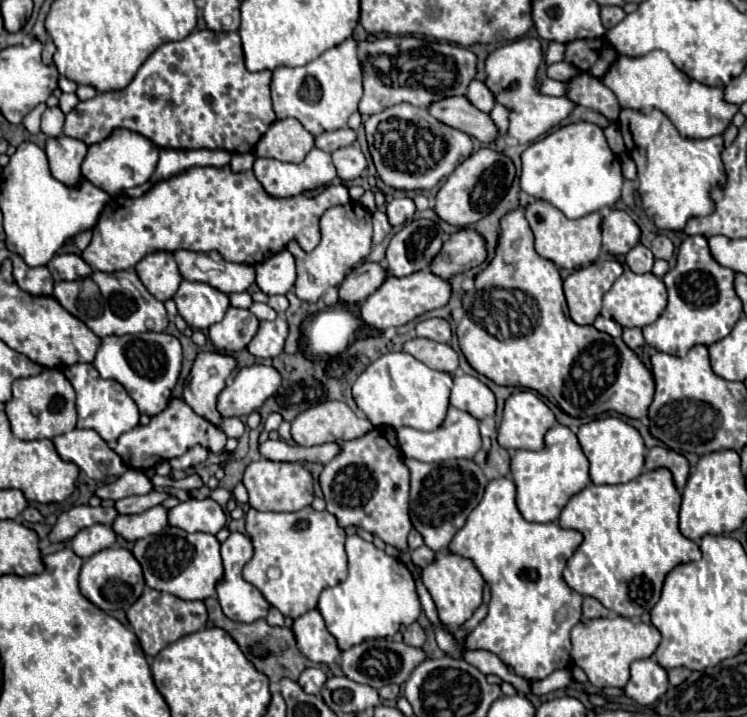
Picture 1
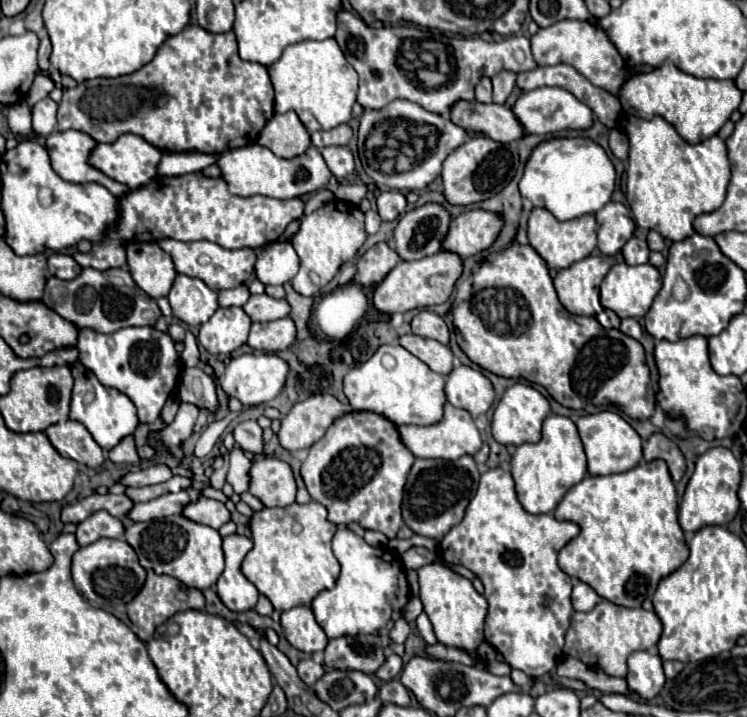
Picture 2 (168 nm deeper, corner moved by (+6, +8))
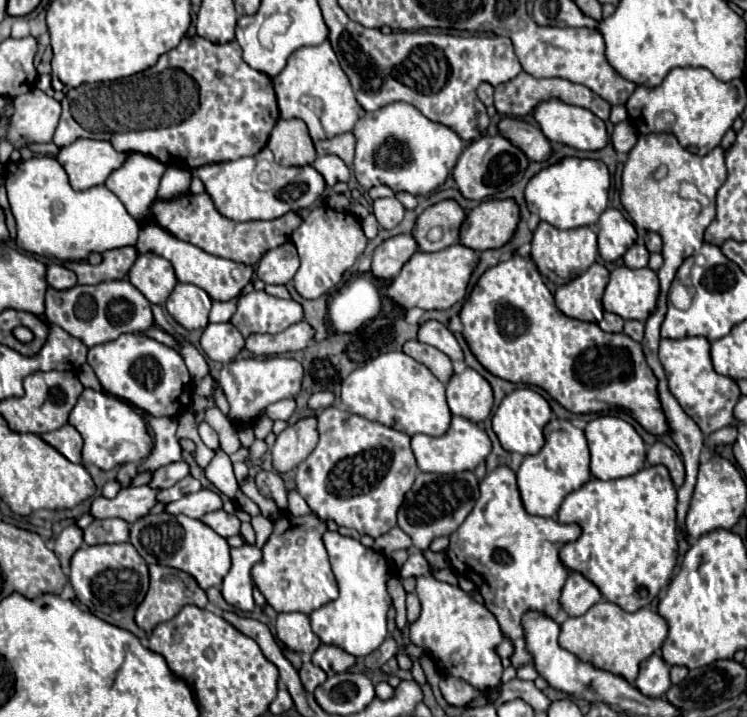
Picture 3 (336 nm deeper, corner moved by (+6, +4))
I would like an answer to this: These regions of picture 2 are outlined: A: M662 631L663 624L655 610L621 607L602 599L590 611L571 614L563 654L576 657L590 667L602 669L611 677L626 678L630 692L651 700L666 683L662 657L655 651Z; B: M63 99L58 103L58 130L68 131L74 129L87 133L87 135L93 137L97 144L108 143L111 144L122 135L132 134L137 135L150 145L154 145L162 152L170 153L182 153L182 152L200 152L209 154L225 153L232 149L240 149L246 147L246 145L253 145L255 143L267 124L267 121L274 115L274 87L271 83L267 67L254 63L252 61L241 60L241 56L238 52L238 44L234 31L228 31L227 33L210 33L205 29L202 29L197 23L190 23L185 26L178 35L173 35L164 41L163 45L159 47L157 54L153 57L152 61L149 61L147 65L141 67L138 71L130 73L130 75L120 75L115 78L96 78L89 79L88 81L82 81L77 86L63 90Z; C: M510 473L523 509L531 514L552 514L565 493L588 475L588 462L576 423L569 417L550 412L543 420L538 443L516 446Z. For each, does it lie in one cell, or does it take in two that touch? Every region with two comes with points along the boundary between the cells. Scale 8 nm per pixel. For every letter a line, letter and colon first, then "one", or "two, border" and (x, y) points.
A: two, border (654, 651), (649, 649), (634, 651), (627, 658), (626, 677)
B: one
C: one

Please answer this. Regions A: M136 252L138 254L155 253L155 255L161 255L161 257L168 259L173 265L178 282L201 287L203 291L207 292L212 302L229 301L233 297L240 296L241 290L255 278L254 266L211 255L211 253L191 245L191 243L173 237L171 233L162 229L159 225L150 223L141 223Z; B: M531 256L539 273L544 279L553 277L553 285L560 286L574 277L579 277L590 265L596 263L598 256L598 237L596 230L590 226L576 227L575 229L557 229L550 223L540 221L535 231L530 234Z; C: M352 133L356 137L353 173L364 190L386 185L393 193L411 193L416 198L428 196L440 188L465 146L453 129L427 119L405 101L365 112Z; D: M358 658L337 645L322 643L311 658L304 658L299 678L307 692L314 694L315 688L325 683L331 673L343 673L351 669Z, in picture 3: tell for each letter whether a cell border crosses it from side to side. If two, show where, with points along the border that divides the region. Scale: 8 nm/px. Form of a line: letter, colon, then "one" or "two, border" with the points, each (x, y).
A: one
B: one
C: one
D: two, border (311, 658), (311, 661), (328, 675)

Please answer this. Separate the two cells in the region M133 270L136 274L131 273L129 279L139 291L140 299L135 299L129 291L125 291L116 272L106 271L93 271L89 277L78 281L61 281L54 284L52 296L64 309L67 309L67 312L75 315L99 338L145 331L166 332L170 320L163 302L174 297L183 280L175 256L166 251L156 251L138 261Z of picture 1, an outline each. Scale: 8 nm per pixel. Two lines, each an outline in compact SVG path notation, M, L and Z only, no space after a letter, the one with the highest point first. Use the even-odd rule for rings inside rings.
M156 251L151 255L146 255L137 262L133 270L147 291L162 302L174 297L183 280L175 256L166 251Z
M93 271L89 277L78 279L78 281L61 281L54 284L52 296L64 309L67 309L67 312L75 315L99 338L110 335L137 334L145 331L166 332L170 320L164 303L155 299L147 291L138 275L131 273L129 279L135 285L135 289L139 291L140 299L135 299L129 291L125 291L116 272L107 273L106 271Z

